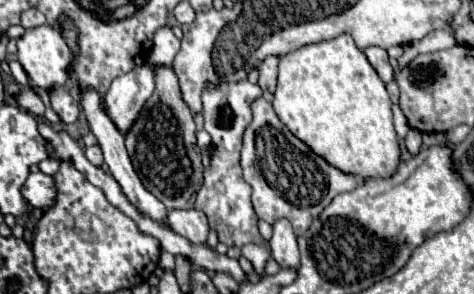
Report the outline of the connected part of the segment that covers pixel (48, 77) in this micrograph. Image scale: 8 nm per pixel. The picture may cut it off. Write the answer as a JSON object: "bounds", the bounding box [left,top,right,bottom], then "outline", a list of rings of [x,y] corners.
{"bounds":[16,25,72,89],"outline":[[[52,25],[26,29],[26,33],[18,39],[16,55],[34,85],[50,89],[66,83],[72,53],[60,31]]]}

